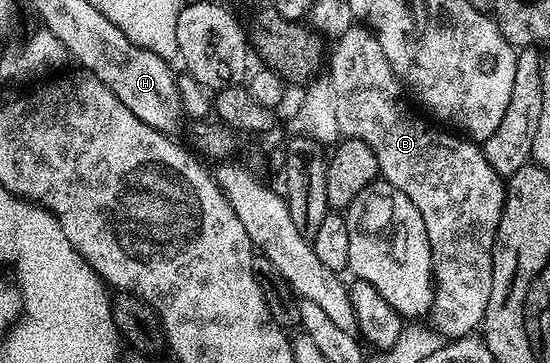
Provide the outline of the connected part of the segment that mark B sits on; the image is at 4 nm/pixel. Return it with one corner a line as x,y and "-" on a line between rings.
365,25
348,27
343,34
336,36
334,43
337,44
334,47
332,44
327,63
327,71
329,67
333,74
327,83
331,88
335,117
339,120
339,129
344,138
361,139
371,147
377,158
380,178
399,189
399,193
406,195
411,205
419,209
419,217
423,217
427,241
433,254
431,327
446,340
464,339
472,336
484,321
484,310
491,292
492,249
504,209
506,184
502,176
491,169
484,150
476,142
448,130
436,131
419,116
409,112
408,105
401,103
403,84
400,79
389,79
391,65
387,59
381,59
383,45
373,47
375,38

